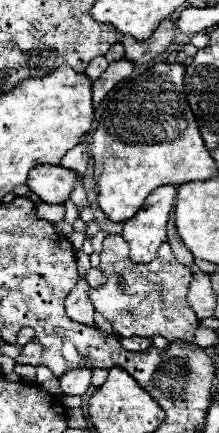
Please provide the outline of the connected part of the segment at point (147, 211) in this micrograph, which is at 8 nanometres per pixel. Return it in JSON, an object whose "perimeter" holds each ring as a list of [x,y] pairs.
{"perimeter":[[[160,186],[148,196],[148,200],[136,212],[136,216],[130,218],[128,222],[124,222],[122,236],[130,246],[132,262],[152,262],[154,260],[158,246],[166,240],[166,224],[168,224],[170,212],[174,210],[174,204],[176,204],[176,186]]]}

